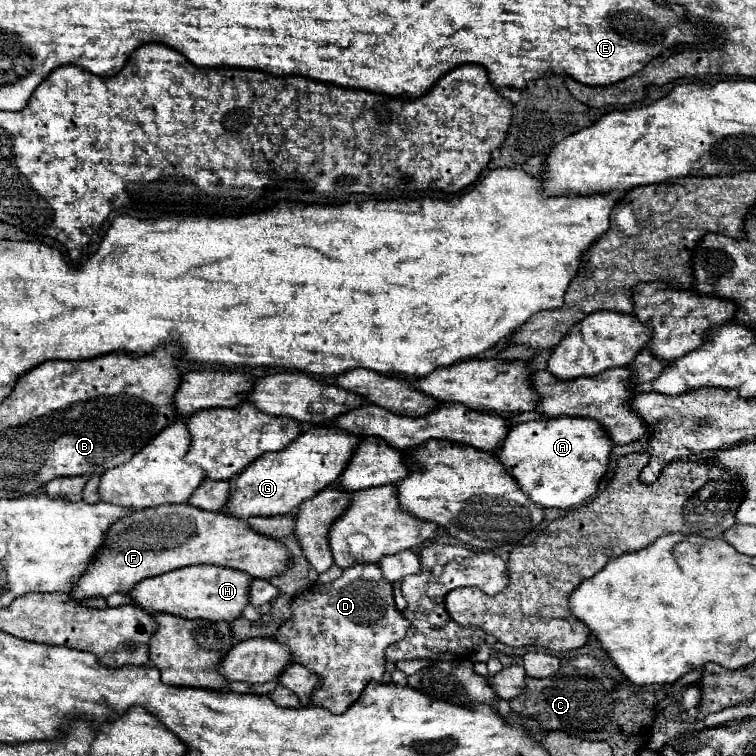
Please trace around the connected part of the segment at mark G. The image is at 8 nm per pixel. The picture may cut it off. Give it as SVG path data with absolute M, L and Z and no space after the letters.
M328 426L306 430L292 444L288 444L288 448L280 452L268 452L254 460L244 472L240 472L238 482L234 482L230 498L222 512L240 520L246 520L250 516L276 516L296 512L300 502L316 496L340 476L358 440L360 438L354 434L336 428L332 430Z

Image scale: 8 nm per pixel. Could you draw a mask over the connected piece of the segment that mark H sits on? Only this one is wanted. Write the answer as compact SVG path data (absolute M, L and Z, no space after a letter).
M186 566L182 570L172 570L142 580L132 588L130 596L146 612L168 612L180 618L232 622L250 604L250 584L252 578L240 570L230 570L222 566Z

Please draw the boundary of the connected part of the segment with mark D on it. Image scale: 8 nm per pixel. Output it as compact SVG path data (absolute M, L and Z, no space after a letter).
M354 564L330 584L316 584L292 600L292 618L286 620L276 640L290 648L292 662L320 676L310 704L342 714L358 700L370 680L382 682L384 650L402 640L410 622L400 614L392 598L392 584L382 578L376 564Z

